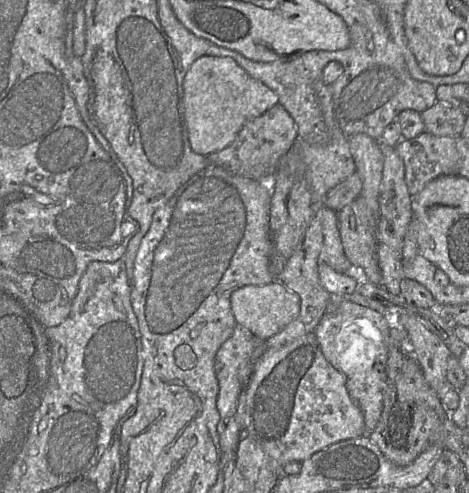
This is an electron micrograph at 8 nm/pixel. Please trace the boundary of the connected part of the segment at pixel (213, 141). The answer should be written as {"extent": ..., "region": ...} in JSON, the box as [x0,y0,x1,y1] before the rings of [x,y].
{"extent":[184,56,279,156],"region":[[[201,56],[189,68],[184,78],[184,116],[192,150],[210,156],[230,145],[249,120],[262,115],[279,103],[278,95],[265,84],[250,76],[234,59],[217,56]]]}

